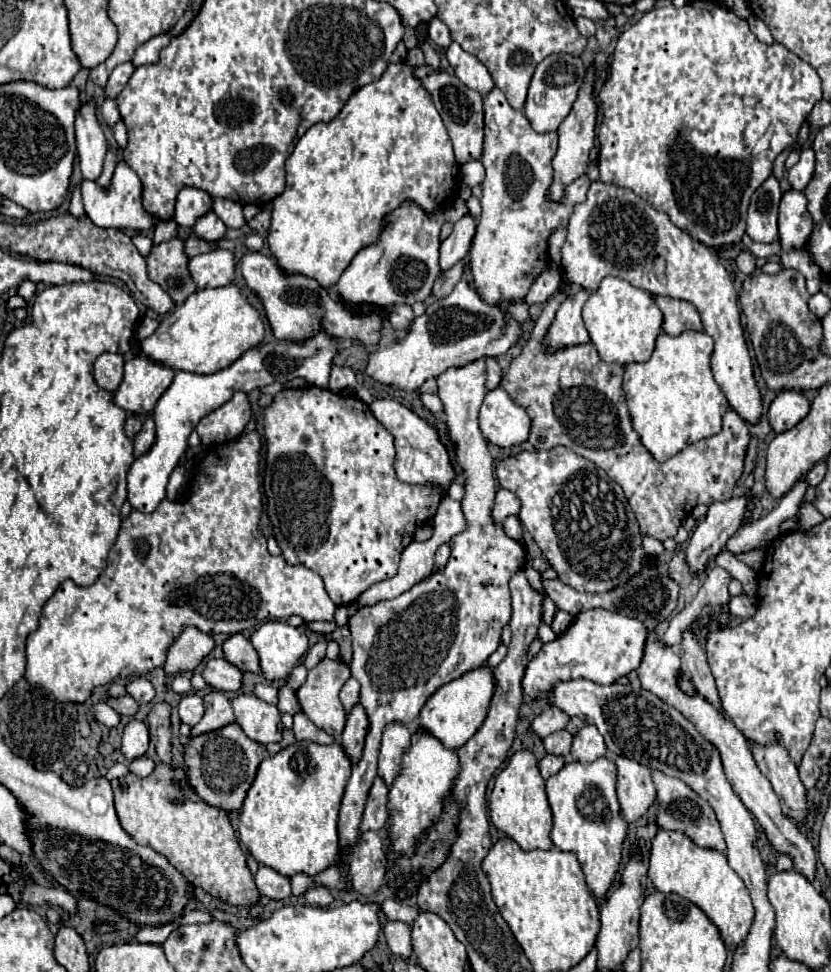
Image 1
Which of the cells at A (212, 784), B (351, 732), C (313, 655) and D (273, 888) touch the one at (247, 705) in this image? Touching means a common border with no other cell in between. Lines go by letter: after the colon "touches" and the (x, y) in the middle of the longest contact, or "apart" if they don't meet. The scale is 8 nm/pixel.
A: touches (247, 735)
B: apart
C: apart
D: apart

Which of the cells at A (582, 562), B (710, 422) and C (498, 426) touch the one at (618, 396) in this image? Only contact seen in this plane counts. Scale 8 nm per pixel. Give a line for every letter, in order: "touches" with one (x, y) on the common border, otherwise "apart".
A: touches (605, 473)
B: touches (640, 438)
C: touches (520, 406)

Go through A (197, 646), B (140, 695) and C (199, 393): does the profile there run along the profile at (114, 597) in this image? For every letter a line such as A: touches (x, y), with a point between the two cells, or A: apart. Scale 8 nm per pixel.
A: touches (179, 636)
B: touches (135, 675)
C: touches (150, 511)

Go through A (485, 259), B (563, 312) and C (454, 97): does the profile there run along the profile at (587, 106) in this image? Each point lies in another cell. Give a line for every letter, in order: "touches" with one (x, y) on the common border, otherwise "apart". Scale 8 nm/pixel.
A: touches (553, 173)
B: apart
C: apart

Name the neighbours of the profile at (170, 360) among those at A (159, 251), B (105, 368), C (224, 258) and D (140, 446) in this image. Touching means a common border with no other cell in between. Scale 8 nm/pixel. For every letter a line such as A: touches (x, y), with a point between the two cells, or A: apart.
A: touches (187, 297)
B: apart
C: touches (214, 287)
D: apart

